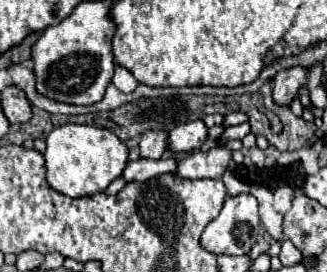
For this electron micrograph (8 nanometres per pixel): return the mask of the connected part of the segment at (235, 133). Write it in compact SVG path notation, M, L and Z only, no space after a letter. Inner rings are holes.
M244 122L244 124L238 124L238 126L230 126L230 128L226 128L222 134L220 134L220 138L218 138L218 144L226 144L228 140L242 140L246 134L250 132L250 124L248 122Z

